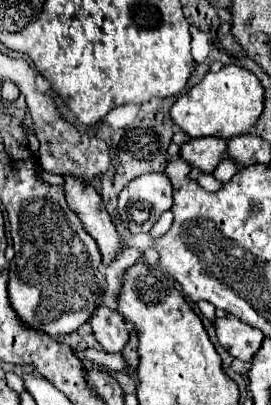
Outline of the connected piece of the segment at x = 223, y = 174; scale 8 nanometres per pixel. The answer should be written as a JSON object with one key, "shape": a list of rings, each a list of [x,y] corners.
{"shape":[[[223,160],[223,162],[215,168],[213,176],[215,176],[219,182],[227,182],[235,172],[237,172],[237,168],[233,168],[233,164],[229,164],[229,160]]]}

